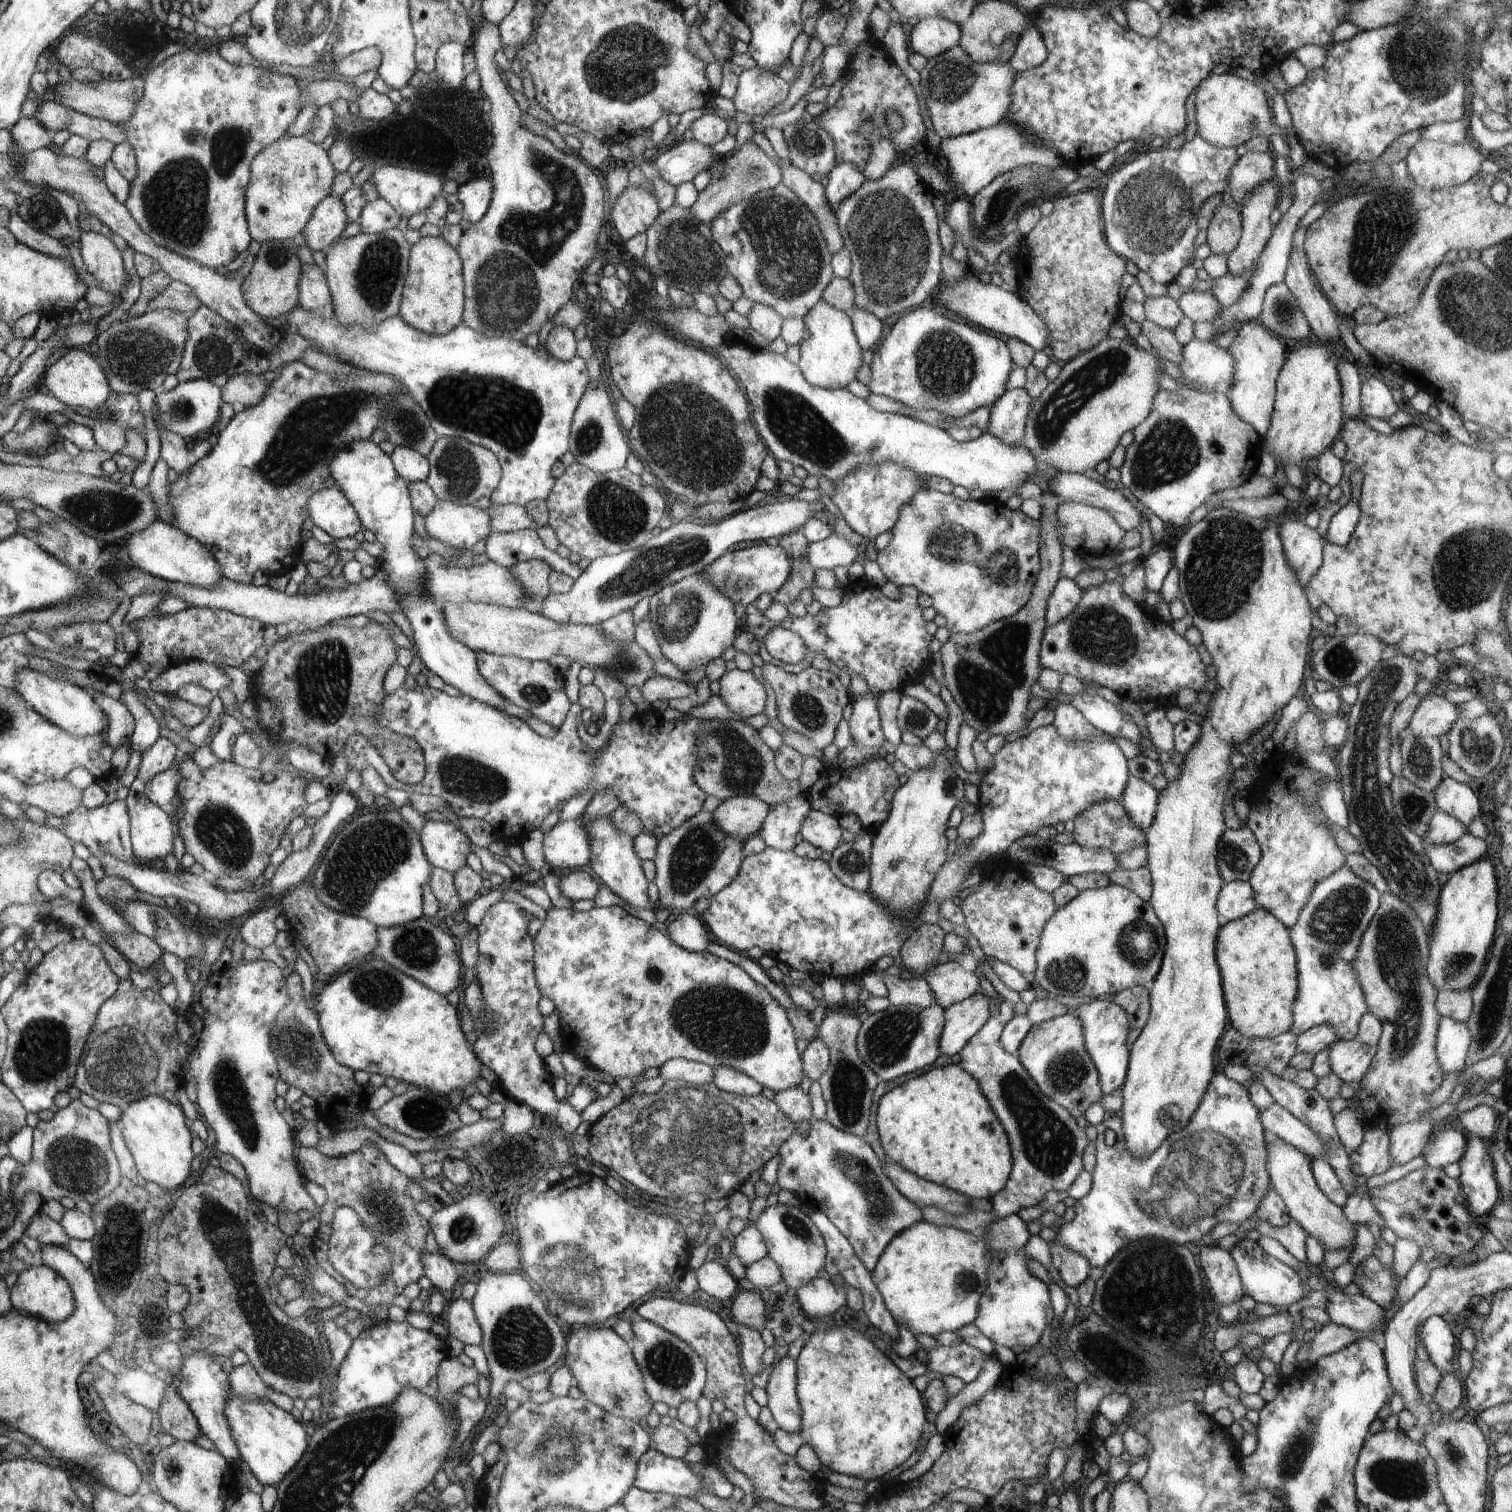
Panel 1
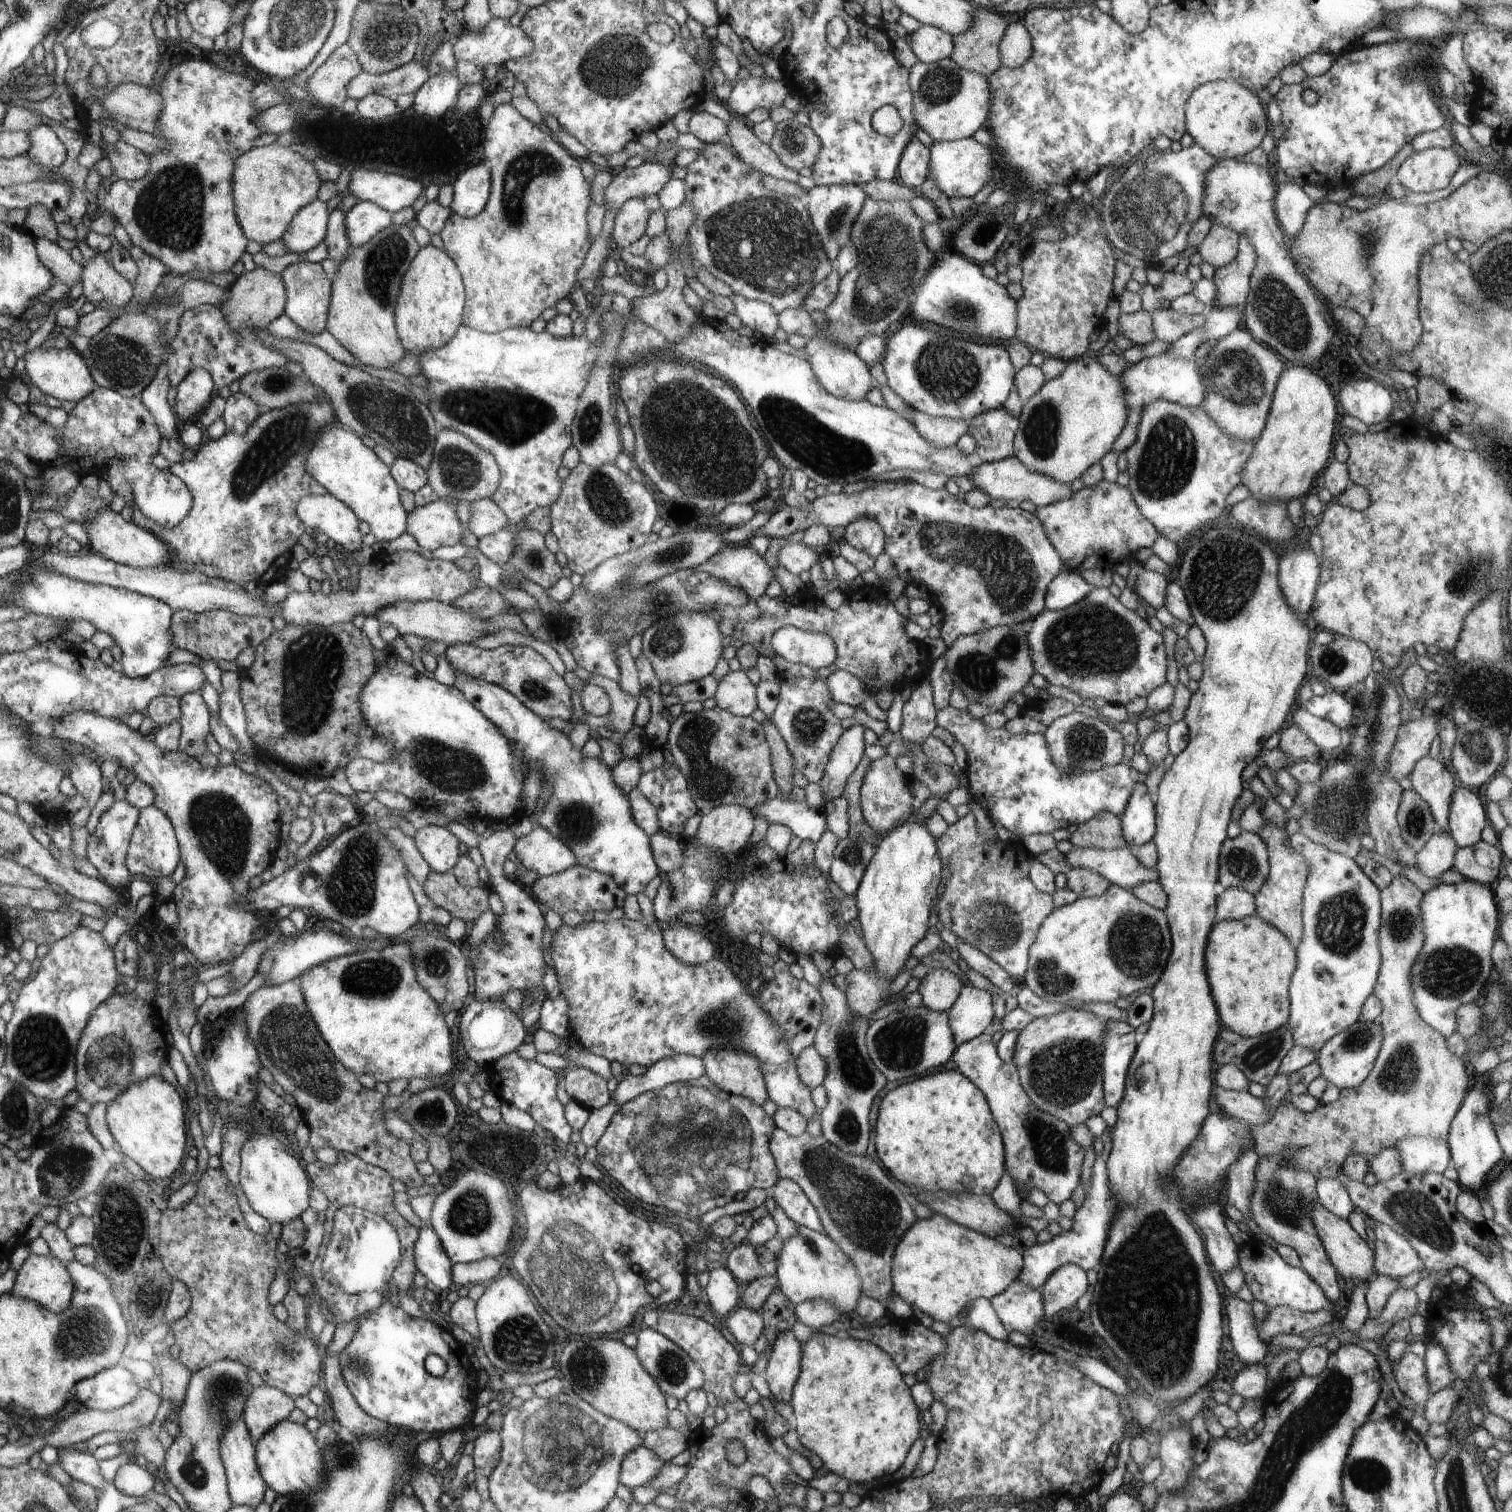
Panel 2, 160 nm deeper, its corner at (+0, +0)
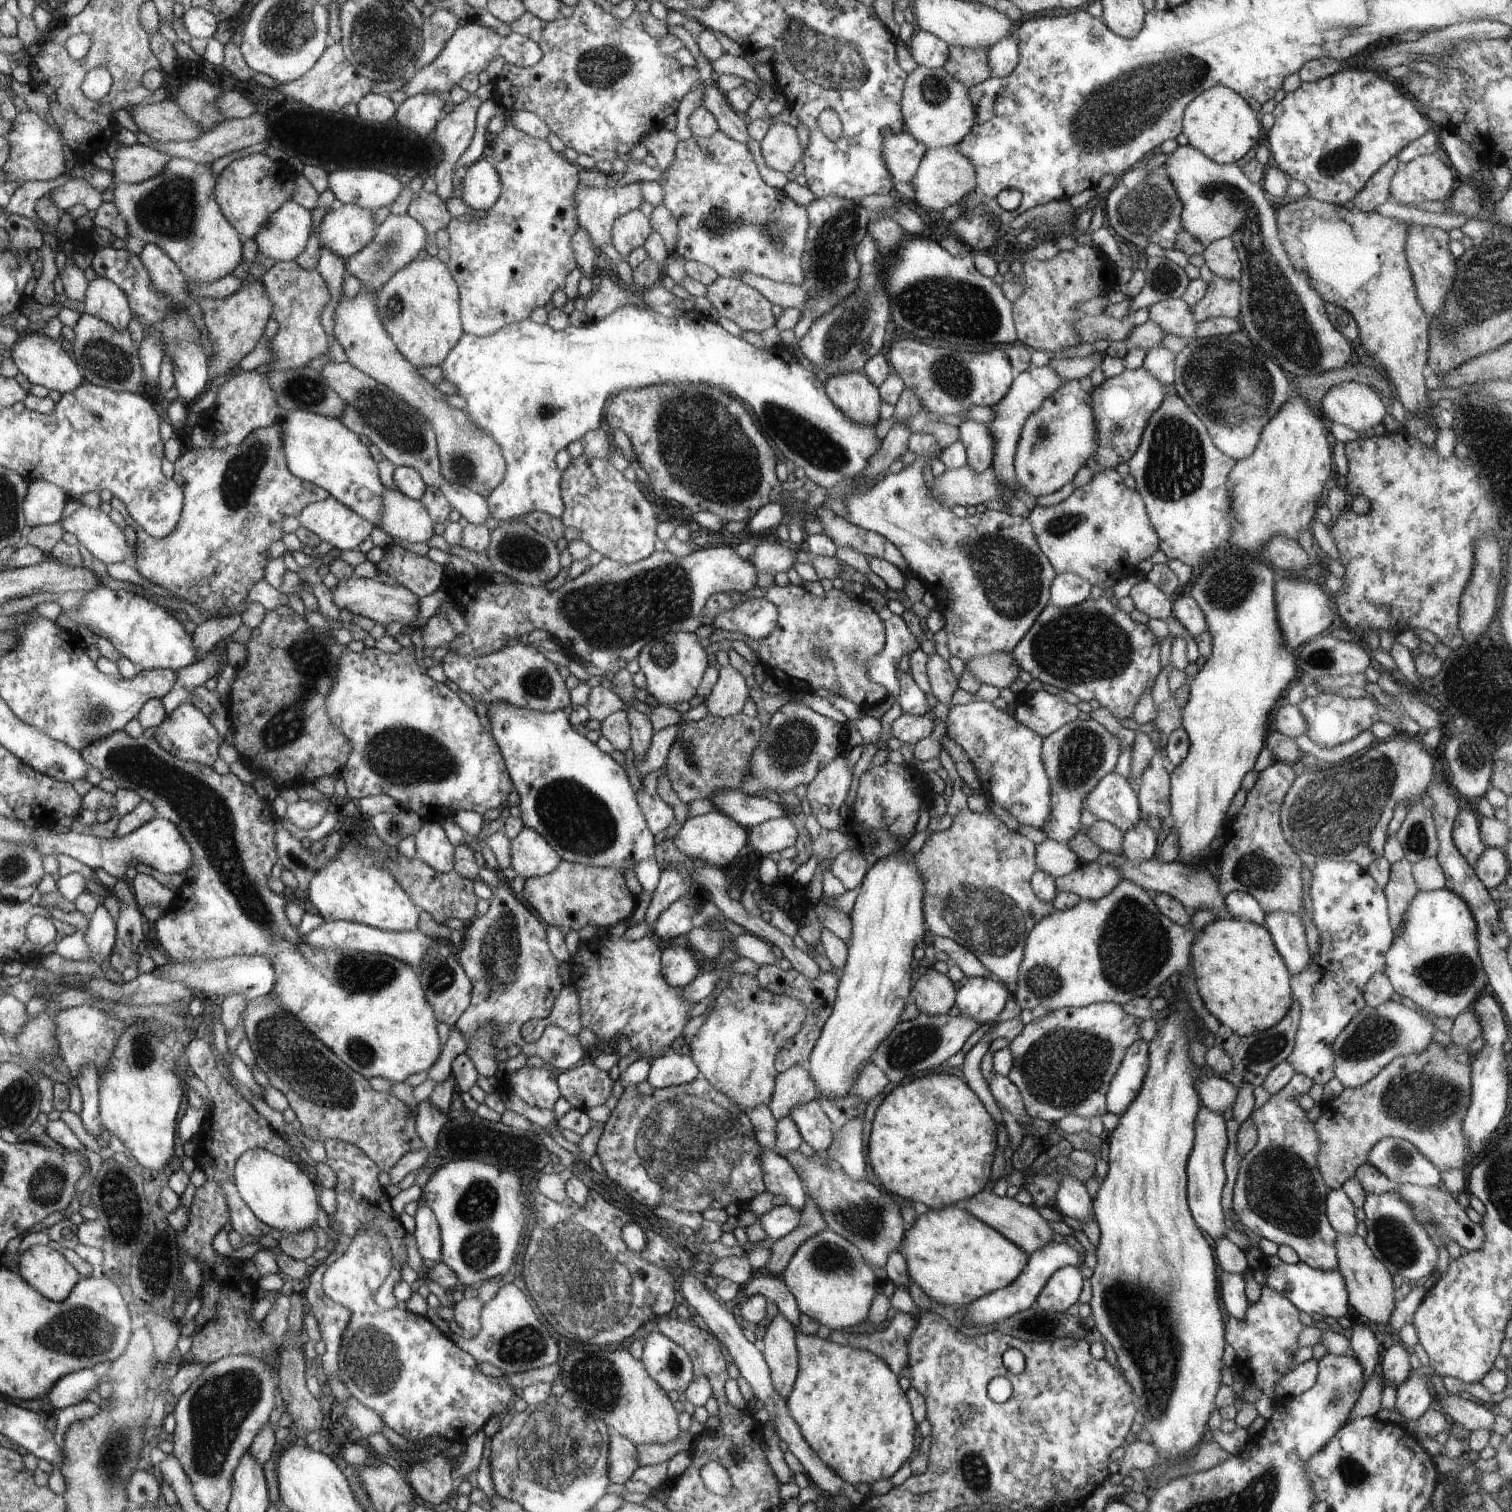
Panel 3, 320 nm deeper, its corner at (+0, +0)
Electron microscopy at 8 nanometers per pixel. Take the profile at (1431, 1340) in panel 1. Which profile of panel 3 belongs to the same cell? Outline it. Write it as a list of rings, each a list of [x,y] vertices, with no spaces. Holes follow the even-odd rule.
[[[1414,1376],[1409,1381],[1404,1381],[1396,1388],[1394,1409],[1408,1420],[1416,1420],[1428,1407],[1434,1406],[1434,1394],[1429,1390],[1430,1386],[1429,1378],[1423,1376]]]

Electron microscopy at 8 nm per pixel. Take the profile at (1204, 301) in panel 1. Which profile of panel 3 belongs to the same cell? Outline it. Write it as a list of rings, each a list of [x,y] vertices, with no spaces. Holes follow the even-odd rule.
[[[1181,298],[1168,299],[1150,305],[1149,320],[1167,334],[1175,334],[1184,339],[1193,339],[1197,333],[1197,322],[1194,320],[1191,306]]]

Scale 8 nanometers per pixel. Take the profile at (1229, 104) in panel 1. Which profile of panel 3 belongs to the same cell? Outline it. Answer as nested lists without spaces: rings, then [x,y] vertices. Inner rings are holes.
[[[1216,85],[1201,92],[1195,99],[1192,99],[1192,102],[1188,103],[1183,112],[1182,133],[1188,138],[1188,145],[1205,154],[1210,160],[1223,165],[1236,163],[1256,146],[1256,142],[1260,138],[1262,126],[1256,116],[1250,103],[1240,94],[1230,90],[1227,86]]]

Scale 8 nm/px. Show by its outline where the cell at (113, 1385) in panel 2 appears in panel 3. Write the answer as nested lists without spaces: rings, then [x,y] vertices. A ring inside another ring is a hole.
[[[82,1369],[64,1376],[56,1382],[51,1392],[44,1396],[48,1404],[52,1404],[54,1410],[60,1410],[83,1402],[90,1390],[98,1386],[98,1376],[92,1369]]]

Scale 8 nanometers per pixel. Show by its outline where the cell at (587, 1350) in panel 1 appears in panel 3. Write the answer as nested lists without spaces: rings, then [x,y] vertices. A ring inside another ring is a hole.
[[[580,1346],[580,1350],[570,1350],[560,1365],[558,1381],[572,1392],[578,1406],[602,1419],[614,1434],[627,1438],[636,1446],[644,1443],[665,1445],[681,1434],[678,1414],[666,1391],[647,1373],[642,1358],[636,1358],[628,1347],[600,1350],[600,1346]]]

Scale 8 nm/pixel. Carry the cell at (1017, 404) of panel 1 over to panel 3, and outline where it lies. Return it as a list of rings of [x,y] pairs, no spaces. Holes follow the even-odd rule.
[[[964,422],[959,427],[959,440],[967,454],[967,467],[974,472],[984,472],[992,464],[994,441],[987,430],[987,424]]]

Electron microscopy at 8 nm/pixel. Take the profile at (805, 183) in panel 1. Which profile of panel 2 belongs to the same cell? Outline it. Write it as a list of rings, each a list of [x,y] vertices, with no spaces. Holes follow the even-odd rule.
[[[732,117],[727,122],[726,139],[738,156],[754,171],[762,175],[770,175],[775,179],[786,179],[797,183],[798,171],[788,168],[780,162],[771,145],[764,144],[740,118]]]

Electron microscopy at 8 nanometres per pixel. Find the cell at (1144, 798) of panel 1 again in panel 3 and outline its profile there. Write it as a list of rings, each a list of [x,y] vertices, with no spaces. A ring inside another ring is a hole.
[[[1140,819],[1135,827],[1123,833],[1123,854],[1133,863],[1143,863],[1154,858],[1159,848],[1157,834]]]

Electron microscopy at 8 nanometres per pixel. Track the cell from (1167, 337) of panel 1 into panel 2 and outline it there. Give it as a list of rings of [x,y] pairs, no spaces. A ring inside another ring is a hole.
[[[1143,309],[1132,314],[1120,313],[1118,334],[1129,338],[1137,346],[1151,343],[1155,340],[1152,313]]]

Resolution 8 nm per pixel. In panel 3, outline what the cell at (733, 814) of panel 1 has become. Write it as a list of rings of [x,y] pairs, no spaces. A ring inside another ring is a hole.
[[[718,811],[688,818],[673,837],[673,844],[687,857],[703,860],[723,870],[729,868],[743,855],[743,852],[749,848],[749,843],[748,829]]]

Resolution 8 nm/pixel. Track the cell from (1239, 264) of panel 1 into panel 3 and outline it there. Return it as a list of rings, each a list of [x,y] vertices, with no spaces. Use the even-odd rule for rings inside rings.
[[[1214,278],[1207,284],[1205,295],[1191,306],[1199,323],[1212,317],[1238,319],[1241,311],[1241,284],[1238,281]]]

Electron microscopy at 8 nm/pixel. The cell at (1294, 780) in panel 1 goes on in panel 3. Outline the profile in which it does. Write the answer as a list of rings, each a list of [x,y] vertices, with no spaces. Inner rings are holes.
[[[1276,911],[1266,913],[1265,924],[1291,976],[1300,974],[1311,961],[1301,917]]]

